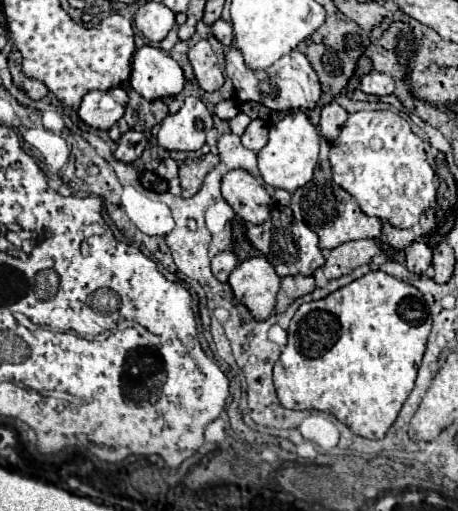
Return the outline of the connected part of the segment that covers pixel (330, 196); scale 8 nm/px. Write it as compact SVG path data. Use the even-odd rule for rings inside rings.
M321 140L321 152L319 152L319 162L315 168L313 180L293 192L293 204L289 204L289 206L293 206L291 210L293 210L295 218L301 222L307 222L307 226L319 236L321 250L333 250L339 244L359 240L359 238L379 238L381 220L365 216L361 212L361 208L357 206L355 198L331 180L331 166L329 166L327 154L329 154L329 142Z

